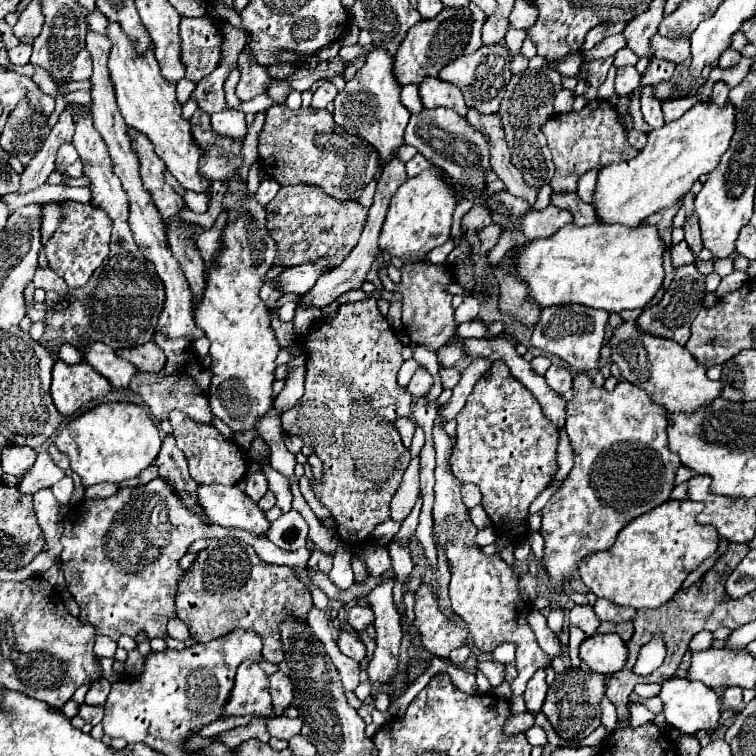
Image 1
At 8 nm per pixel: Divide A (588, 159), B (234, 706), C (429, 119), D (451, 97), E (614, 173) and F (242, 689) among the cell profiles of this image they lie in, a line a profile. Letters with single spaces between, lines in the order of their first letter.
A
B F
C
D
E

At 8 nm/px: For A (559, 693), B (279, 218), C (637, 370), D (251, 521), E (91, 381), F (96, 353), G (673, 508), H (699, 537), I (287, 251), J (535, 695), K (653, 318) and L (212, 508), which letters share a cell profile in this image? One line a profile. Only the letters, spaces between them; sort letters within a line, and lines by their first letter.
A
B I
C
D L
E
F
G H
J
K

